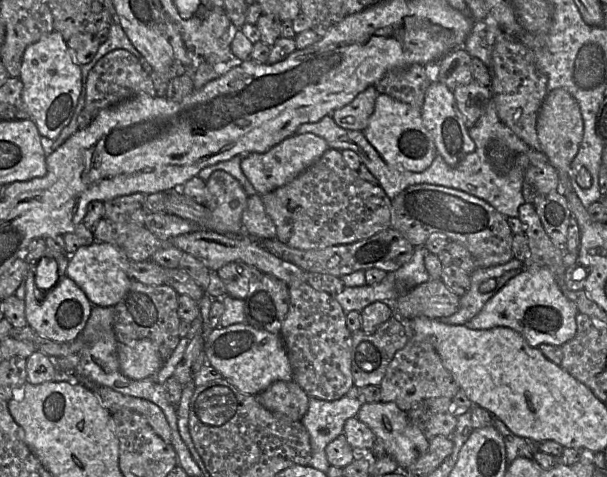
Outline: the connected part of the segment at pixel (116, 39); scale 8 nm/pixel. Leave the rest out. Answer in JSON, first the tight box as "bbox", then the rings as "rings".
{"bbox":[74,22,141,114],"rings":[[[113,22],[110,26],[109,36],[107,40],[100,45],[93,59],[89,63],[81,66],[81,94],[74,114],[79,114],[84,109],[86,81],[90,70],[104,55],[116,49],[127,50],[138,59],[141,57],[140,52],[129,40],[121,25],[119,25],[117,22]]]}

